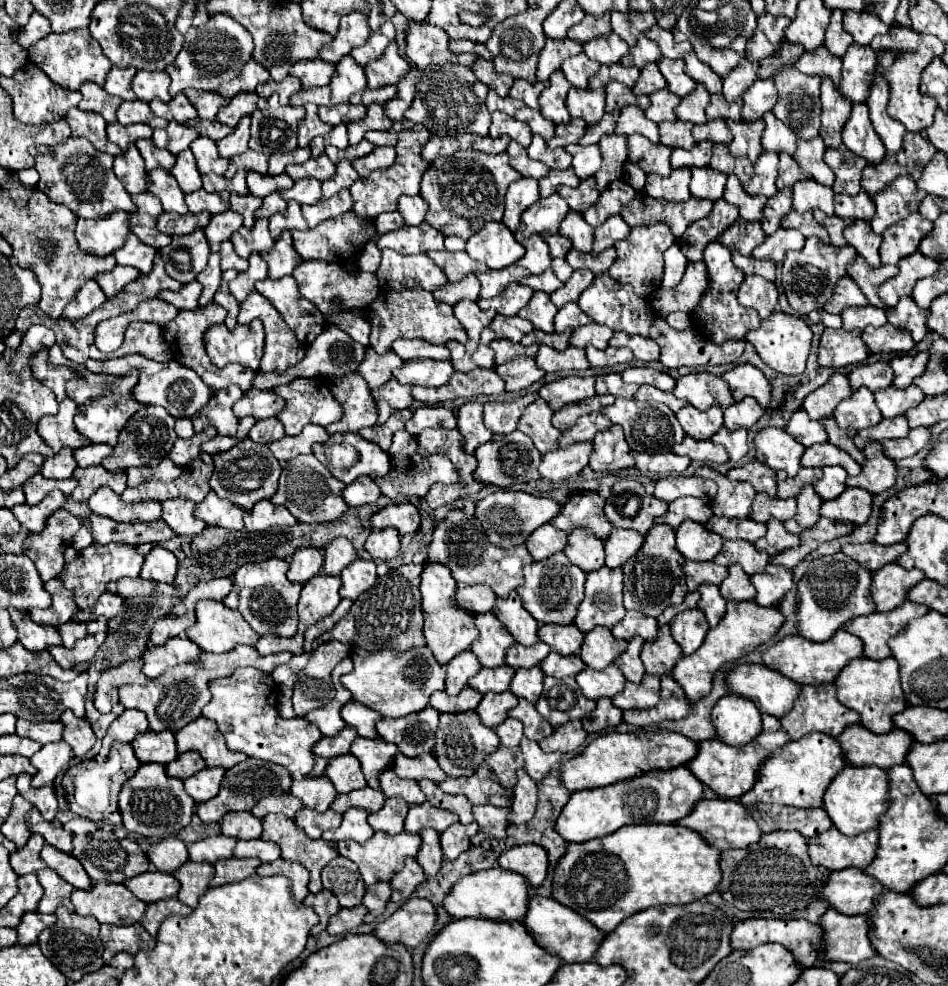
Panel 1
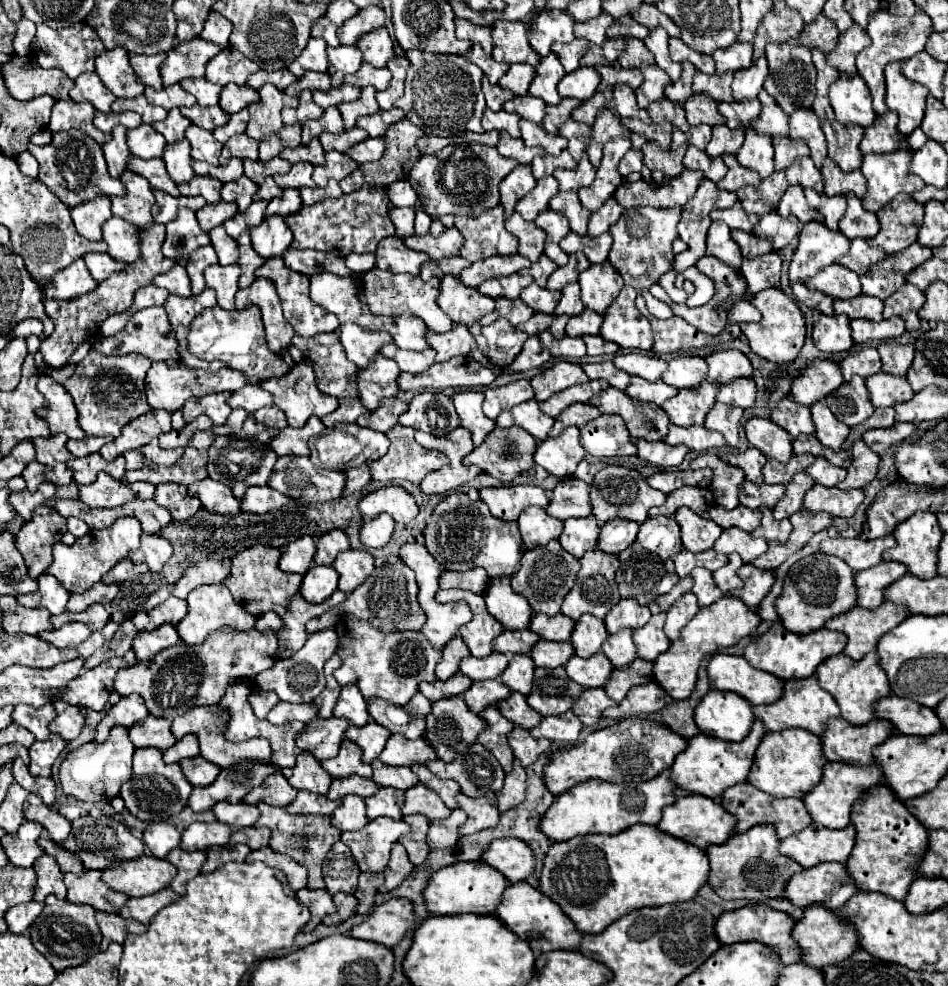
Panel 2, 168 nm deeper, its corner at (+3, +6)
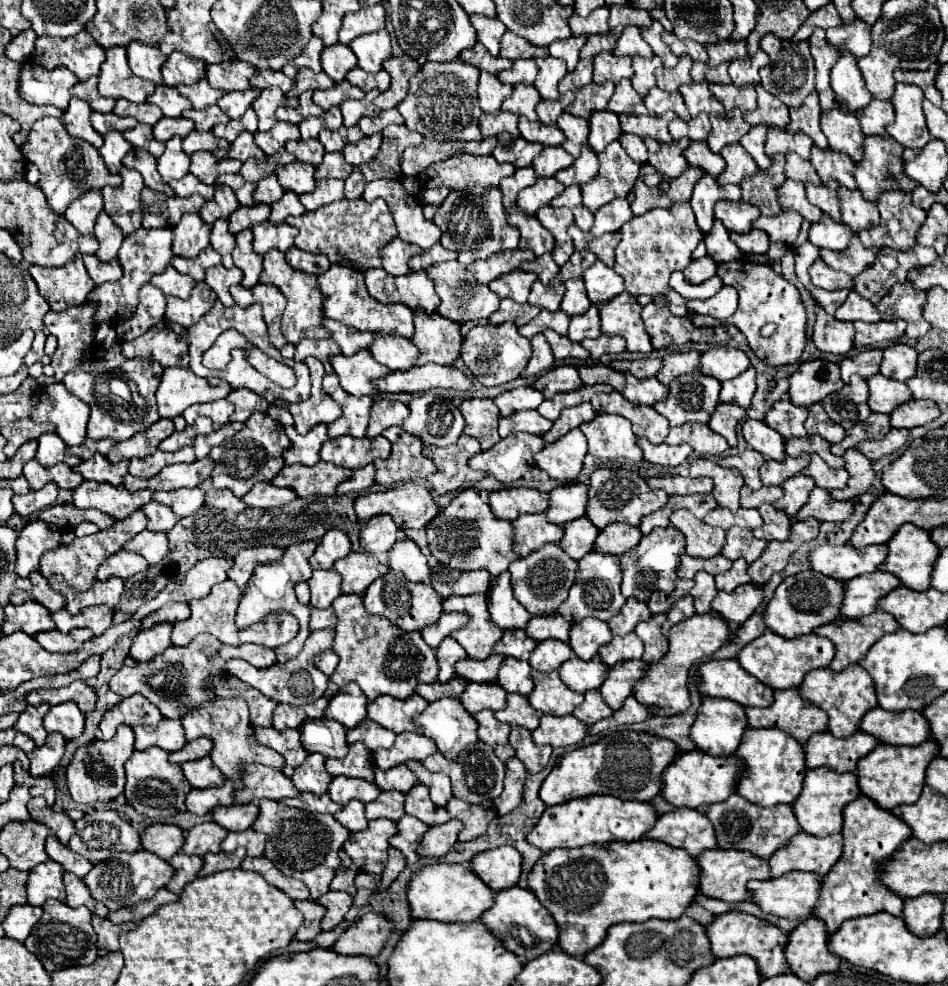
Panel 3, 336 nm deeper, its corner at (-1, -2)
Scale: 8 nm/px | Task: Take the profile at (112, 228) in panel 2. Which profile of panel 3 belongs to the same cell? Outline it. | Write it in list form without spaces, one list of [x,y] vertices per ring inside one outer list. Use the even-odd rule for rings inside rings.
[[[100,212],[96,218],[96,226],[94,226],[94,236],[100,244],[100,248],[96,250],[96,256],[106,262],[106,260],[114,260],[118,254],[118,248],[124,240],[122,232],[118,232],[118,226],[112,224],[110,216],[106,212]]]

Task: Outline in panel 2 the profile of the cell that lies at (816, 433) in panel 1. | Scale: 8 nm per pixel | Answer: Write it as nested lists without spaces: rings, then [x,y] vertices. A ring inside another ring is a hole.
[[[792,396],[784,398],[776,406],[776,410],[772,412],[772,422],[782,426],[792,436],[792,440],[798,438],[800,434],[816,434],[814,422],[810,418],[810,408],[796,404]]]

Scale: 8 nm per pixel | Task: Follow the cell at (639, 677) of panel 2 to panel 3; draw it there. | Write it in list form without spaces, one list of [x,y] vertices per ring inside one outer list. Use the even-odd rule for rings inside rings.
[[[622,660],[608,670],[608,678],[600,686],[600,694],[612,710],[622,708],[624,700],[632,694],[634,682],[644,676],[646,666],[648,664],[644,660]]]

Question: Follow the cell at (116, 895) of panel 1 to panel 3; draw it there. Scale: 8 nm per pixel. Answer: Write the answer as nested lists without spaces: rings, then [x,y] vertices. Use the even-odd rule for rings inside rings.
[[[64,872],[62,880],[64,880],[64,886],[66,886],[66,904],[68,904],[68,906],[72,906],[72,908],[88,906],[88,910],[90,910],[92,914],[96,914],[96,916],[100,916],[100,918],[106,918],[106,916],[108,916],[108,908],[102,906],[102,904],[98,904],[98,902],[90,896],[90,892],[86,892],[84,882],[82,882],[78,876],[74,876],[74,874],[70,874],[70,872]]]

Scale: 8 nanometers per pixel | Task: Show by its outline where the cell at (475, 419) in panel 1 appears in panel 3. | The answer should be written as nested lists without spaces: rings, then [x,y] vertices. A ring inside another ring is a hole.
[[[468,398],[462,400],[458,408],[466,420],[464,434],[474,436],[482,444],[482,450],[488,450],[494,442],[500,440],[498,436],[500,412],[492,398]]]

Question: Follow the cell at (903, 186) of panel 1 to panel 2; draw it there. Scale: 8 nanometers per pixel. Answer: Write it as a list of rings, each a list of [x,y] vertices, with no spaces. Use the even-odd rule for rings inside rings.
[[[892,152],[886,156],[864,156],[862,174],[868,180],[866,200],[862,202],[868,212],[878,212],[896,194],[912,194],[924,184],[910,172],[910,152]]]

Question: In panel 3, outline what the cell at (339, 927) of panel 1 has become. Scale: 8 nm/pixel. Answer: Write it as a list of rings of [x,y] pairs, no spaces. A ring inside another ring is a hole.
[[[330,890],[328,894],[320,896],[316,902],[326,908],[326,916],[322,918],[322,924],[320,924],[322,930],[332,930],[344,920],[344,914],[350,910],[352,896],[346,892],[332,892]]]

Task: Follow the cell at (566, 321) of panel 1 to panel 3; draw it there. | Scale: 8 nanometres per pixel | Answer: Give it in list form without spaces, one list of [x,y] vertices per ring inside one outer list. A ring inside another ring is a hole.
[[[582,278],[566,280],[566,296],[564,296],[560,308],[568,316],[580,316],[590,308],[590,300],[586,296],[586,288],[582,284]]]

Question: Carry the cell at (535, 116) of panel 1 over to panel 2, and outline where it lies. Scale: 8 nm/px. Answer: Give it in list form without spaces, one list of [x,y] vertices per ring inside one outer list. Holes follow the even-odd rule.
[[[514,96],[514,100],[508,100],[504,104],[506,112],[516,112],[520,118],[526,118],[530,122],[540,124],[546,114],[546,104],[534,96]]]

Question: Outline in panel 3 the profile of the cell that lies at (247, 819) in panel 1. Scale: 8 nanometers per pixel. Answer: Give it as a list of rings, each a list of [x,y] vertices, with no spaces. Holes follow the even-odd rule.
[[[234,804],[234,806],[228,806],[228,808],[214,808],[214,820],[230,830],[230,832],[238,832],[238,830],[248,830],[254,820],[258,818],[258,806],[254,804]]]

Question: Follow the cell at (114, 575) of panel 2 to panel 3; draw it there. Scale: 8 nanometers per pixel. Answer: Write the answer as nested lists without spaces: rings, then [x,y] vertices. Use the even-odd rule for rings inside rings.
[[[120,550],[114,556],[110,556],[108,560],[104,560],[104,564],[98,568],[96,578],[98,580],[108,580],[110,576],[118,576],[118,578],[130,578],[136,572],[144,572],[148,568],[148,562],[138,556],[136,552],[128,552],[128,550]]]

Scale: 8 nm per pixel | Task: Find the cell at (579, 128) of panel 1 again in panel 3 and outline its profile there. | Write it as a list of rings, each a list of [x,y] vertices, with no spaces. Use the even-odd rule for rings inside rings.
[[[566,92],[558,100],[542,100],[536,106],[536,112],[538,112],[540,122],[542,124],[554,124],[558,120],[558,116],[564,112],[564,108],[568,104],[572,104],[572,100],[574,100],[574,92]]]

